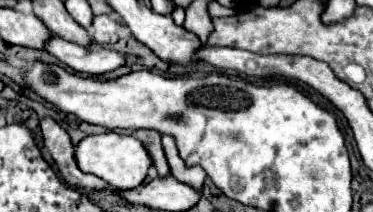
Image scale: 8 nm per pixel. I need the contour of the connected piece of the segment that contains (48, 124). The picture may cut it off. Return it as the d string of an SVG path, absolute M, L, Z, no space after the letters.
M42 118L40 120L40 130L44 136L44 146L48 148L48 152L52 154L60 174L64 176L64 180L76 188L94 188L94 190L106 190L110 188L108 182L100 180L98 176L92 174L84 174L74 160L74 146L70 142L70 136L64 128L58 126L58 122L54 122L52 118Z

